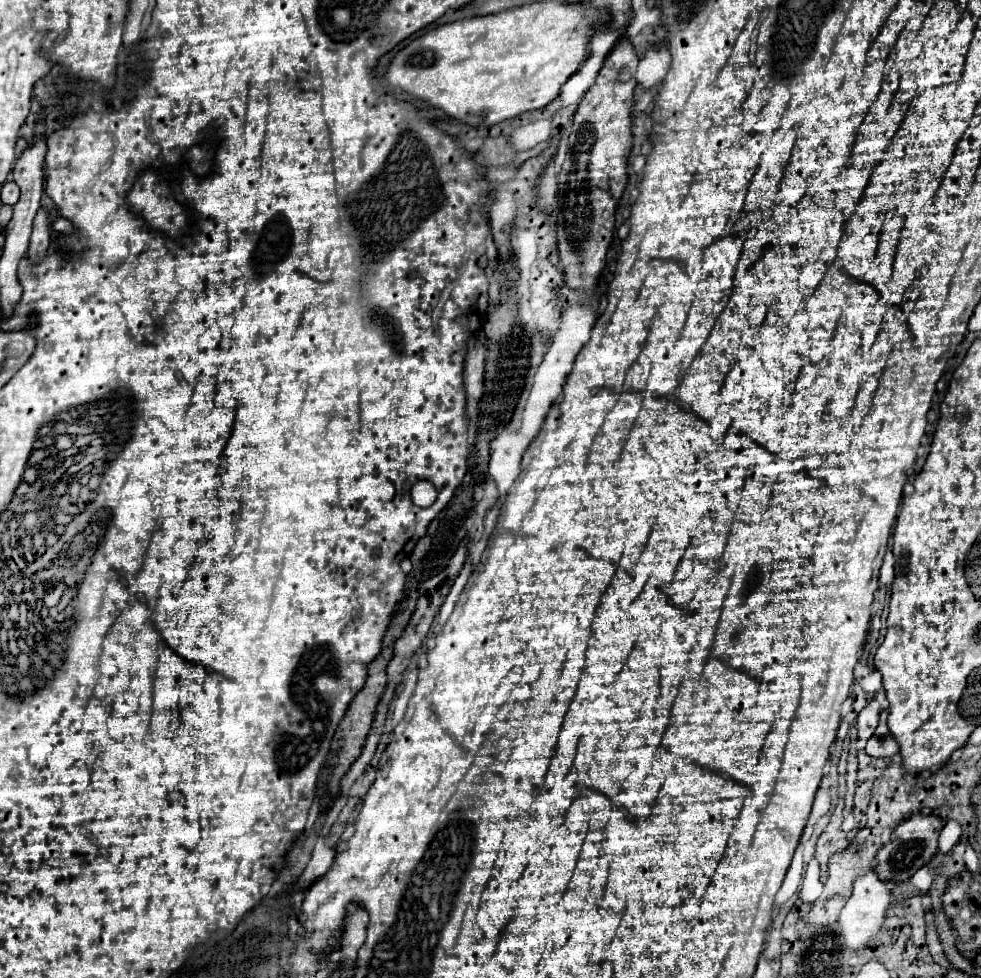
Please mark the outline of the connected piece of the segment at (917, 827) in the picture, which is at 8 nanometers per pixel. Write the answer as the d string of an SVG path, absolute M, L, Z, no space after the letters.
M912 814L906 818L898 828L892 832L892 838L896 842L888 842L878 854L876 854L876 874L882 880L896 880L904 882L908 880L920 866L928 864L934 854L938 852L938 836L944 828L946 820L936 816L936 814Z

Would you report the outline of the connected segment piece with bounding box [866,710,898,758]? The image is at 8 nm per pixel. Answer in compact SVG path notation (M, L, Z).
M882 710L882 712L880 712L880 724L878 724L878 728L874 730L872 738L868 740L868 744L866 744L866 752L868 752L870 756L890 758L892 754L898 752L898 744L896 744L896 740L892 738L892 734L890 734L890 730L888 730L888 726L886 726L886 716L888 716L888 710Z

